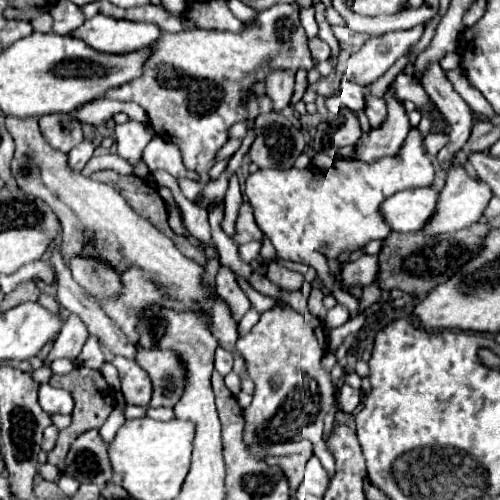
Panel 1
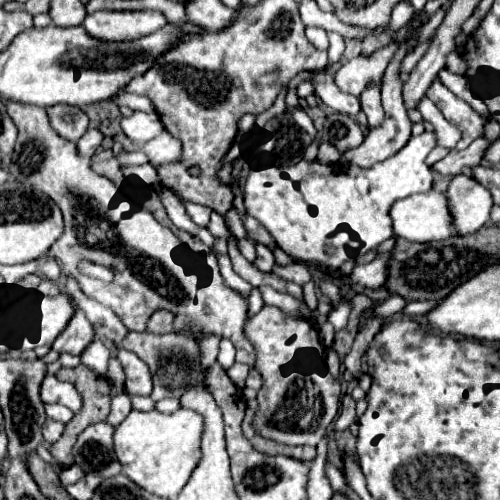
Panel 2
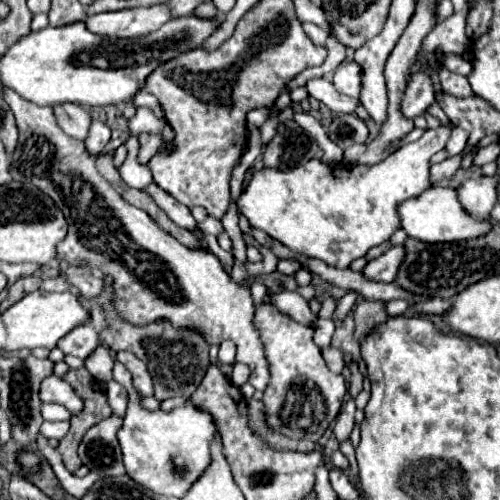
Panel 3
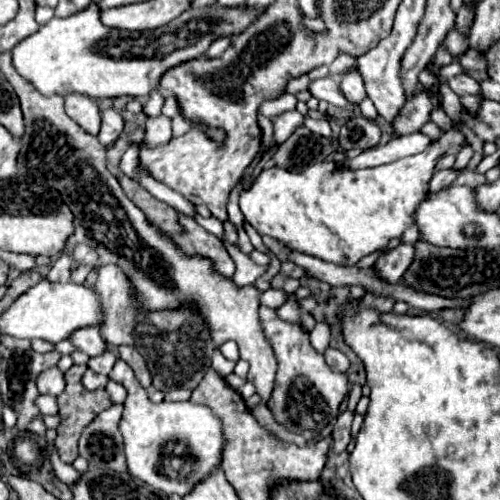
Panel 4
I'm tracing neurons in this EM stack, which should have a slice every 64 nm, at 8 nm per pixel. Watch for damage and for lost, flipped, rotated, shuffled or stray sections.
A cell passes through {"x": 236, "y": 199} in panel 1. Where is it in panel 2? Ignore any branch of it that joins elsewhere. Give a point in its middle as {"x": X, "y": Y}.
{"x": 232, "y": 219}

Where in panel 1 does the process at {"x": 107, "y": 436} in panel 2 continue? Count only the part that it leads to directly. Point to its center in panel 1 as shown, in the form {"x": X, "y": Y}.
{"x": 87, "y": 461}

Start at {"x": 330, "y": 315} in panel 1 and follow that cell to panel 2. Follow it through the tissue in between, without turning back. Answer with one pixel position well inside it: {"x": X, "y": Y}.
{"x": 340, "y": 316}

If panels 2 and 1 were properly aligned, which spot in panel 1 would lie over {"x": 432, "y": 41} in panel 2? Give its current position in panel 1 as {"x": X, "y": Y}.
{"x": 433, "y": 34}

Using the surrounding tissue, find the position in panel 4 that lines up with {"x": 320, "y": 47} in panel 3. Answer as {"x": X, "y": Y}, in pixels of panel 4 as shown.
{"x": 328, "y": 47}

